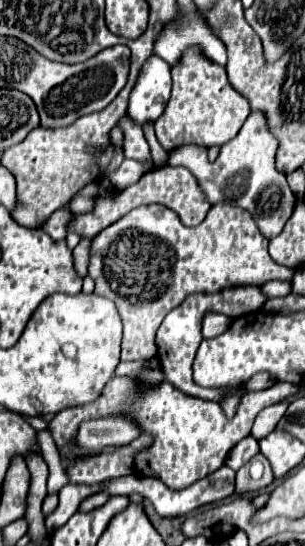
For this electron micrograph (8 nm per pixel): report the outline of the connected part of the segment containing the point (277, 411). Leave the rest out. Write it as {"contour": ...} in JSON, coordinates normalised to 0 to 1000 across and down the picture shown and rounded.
{"contour":[[[921,734],[921,738],[908,738],[908,742],[889,742],[889,745],[862,749],[862,753],[843,760],[843,767],[836,767],[836,778],[830,778],[823,797],[830,797],[836,804],[862,804],[869,797],[882,797],[882,793],[902,786],[902,778],[915,775],[915,767],[928,764],[941,742],[948,742],[941,734]]]}

